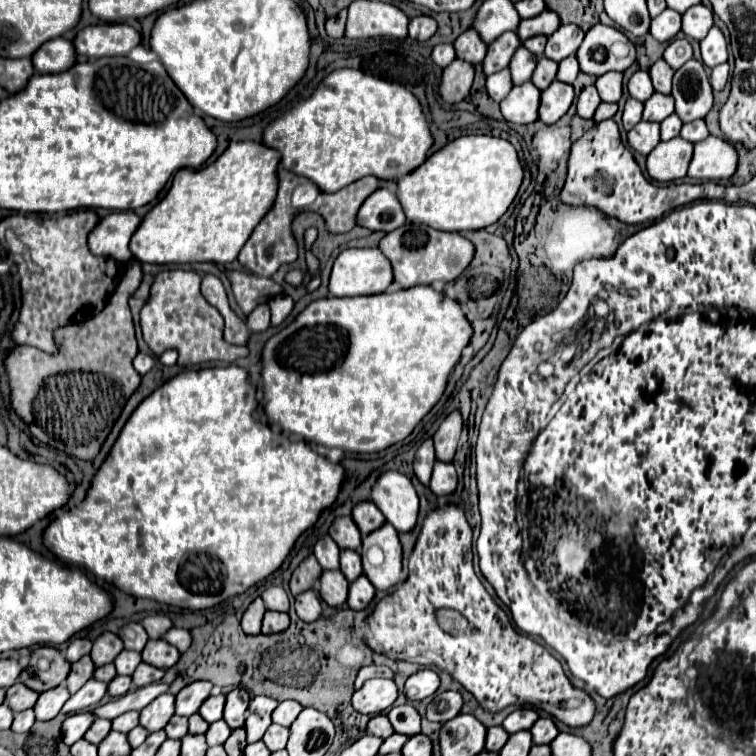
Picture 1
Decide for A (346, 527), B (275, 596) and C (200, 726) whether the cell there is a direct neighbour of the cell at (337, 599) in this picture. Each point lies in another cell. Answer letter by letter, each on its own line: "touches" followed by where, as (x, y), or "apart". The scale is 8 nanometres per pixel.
A: apart
B: apart
C: apart

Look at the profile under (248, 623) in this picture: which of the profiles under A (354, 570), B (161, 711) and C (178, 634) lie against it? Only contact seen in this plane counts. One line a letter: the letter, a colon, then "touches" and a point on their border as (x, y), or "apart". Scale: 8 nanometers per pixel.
A: apart
B: apart
C: apart

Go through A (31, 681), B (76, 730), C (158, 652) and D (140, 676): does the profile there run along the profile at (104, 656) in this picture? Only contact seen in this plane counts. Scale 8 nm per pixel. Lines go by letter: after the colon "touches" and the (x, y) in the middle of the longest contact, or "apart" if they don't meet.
A: apart
B: apart
C: apart
D: apart

